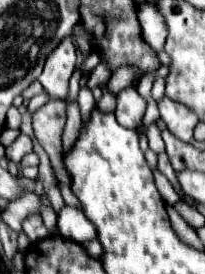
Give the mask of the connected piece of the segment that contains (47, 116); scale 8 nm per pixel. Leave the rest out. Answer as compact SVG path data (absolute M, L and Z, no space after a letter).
M49 100L43 108L39 108L33 116L33 130L35 138L43 146L43 150L49 154L55 176L59 180L61 196L67 206L77 206L80 209L81 204L69 186L69 174L65 172L63 160L61 160L61 134L65 128L67 120L67 102L65 100Z

